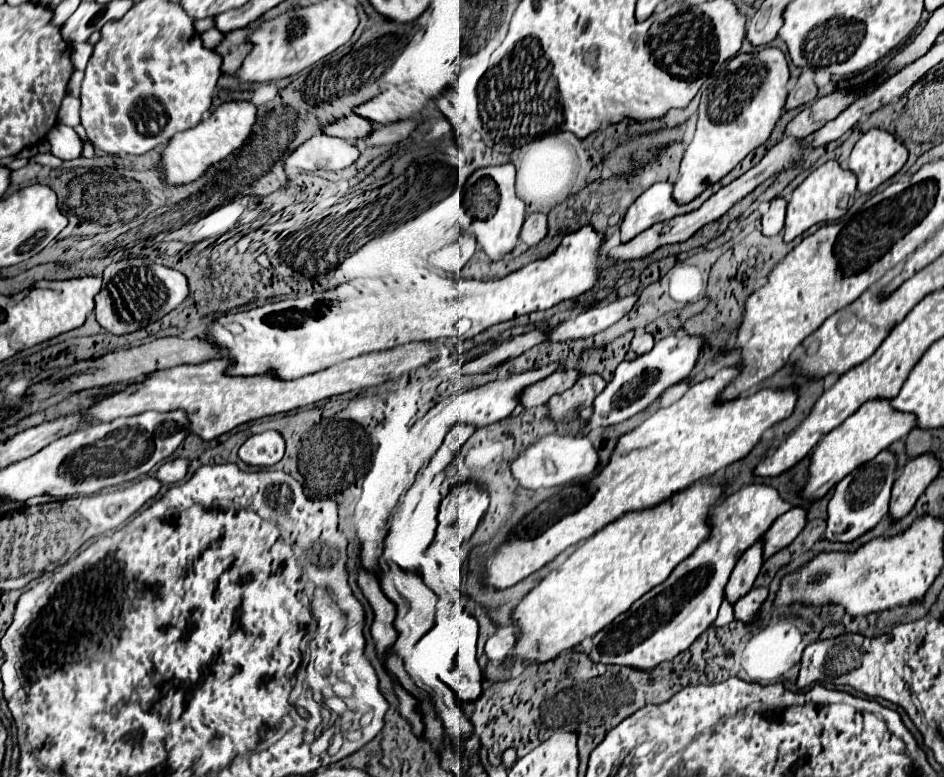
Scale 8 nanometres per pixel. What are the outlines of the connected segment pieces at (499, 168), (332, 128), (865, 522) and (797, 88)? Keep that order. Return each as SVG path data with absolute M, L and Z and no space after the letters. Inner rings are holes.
M503 163L473 171L465 181L463 211L467 217L471 217L467 219L467 225L463 225L463 231L473 233L477 237L477 245L487 251L489 257L499 259L503 253L507 253L507 249L511 251L525 219L525 203L515 195L515 165Z
M349 115L345 119L337 119L337 123L329 123L329 127L323 127L321 131L341 139L361 139L371 131L371 125L359 115Z
M891 449L881 451L875 459L863 463L849 475L845 475L833 491L833 497L829 501L829 517L827 517L827 531L825 537L829 541L843 541L849 543L863 535L865 531L873 529L881 517L889 513L889 501L891 501L891 489L895 483L895 471L897 471L897 453Z
M811 67L803 69L797 83L791 87L787 97L787 109L795 109L799 105L807 105L813 99L817 99L817 83L815 83L815 71Z

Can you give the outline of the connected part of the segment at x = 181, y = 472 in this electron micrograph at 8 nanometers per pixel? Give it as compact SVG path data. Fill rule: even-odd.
M173 459L173 461L167 461L167 463L163 463L161 467L159 467L159 471L157 471L157 479L161 481L161 483L179 483L183 477L185 477L185 473L187 473L187 465L189 465L189 461L187 459Z

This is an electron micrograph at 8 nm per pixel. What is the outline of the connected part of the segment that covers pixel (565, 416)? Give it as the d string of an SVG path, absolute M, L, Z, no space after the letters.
M599 373L583 375L575 381L575 385L555 397L549 399L549 419L553 421L569 421L571 417L579 415L579 409L591 407L595 397L605 389L607 382Z

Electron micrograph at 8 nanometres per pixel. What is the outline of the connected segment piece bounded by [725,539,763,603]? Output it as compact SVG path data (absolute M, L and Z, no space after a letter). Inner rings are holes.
M757 539L757 543L753 543L753 547L749 547L745 551L745 555L741 555L741 559L737 561L737 565L729 577L729 583L725 587L725 597L731 603L735 603L739 597L743 597L753 587L761 565L763 565L761 541Z

